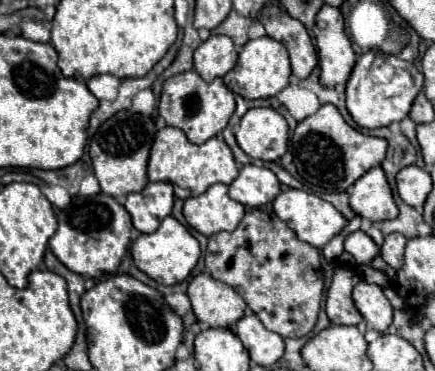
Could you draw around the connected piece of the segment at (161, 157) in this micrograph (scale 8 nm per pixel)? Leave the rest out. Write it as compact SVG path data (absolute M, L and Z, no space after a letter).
M165 126L161 128L151 144L147 176L151 182L171 182L175 188L175 196L185 200L189 196L203 194L211 184L231 184L237 176L239 166L229 150L229 146L219 138L209 138L205 144L191 144L187 136L179 128Z

